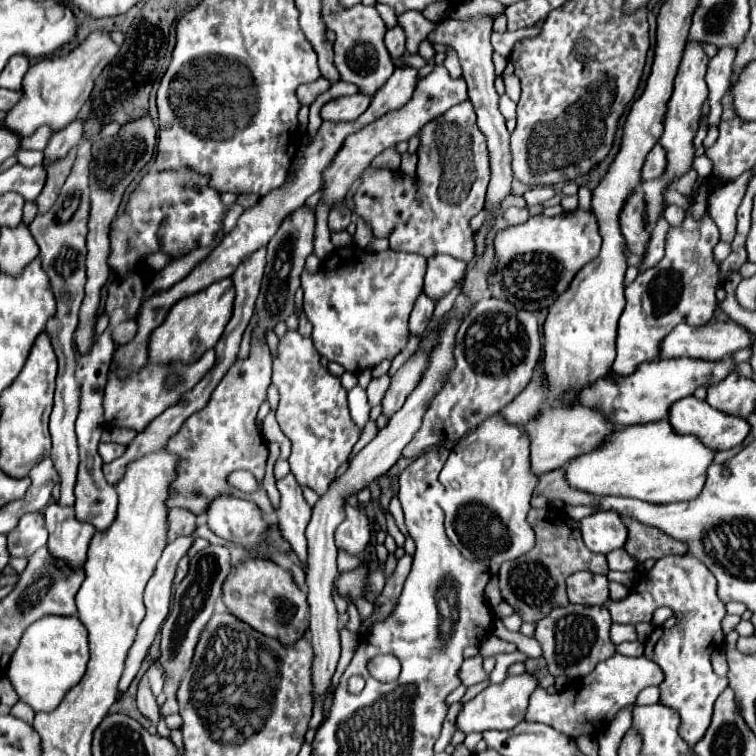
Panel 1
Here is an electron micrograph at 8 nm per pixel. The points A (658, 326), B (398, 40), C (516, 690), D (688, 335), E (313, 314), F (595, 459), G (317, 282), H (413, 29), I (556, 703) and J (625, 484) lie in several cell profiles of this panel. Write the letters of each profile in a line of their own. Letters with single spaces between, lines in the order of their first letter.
A
B
C
D
E G
F J
H
I

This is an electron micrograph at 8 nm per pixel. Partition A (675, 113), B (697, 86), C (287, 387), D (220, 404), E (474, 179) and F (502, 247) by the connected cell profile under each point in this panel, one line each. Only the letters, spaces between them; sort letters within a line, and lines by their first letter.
A B
C
D
E
F

